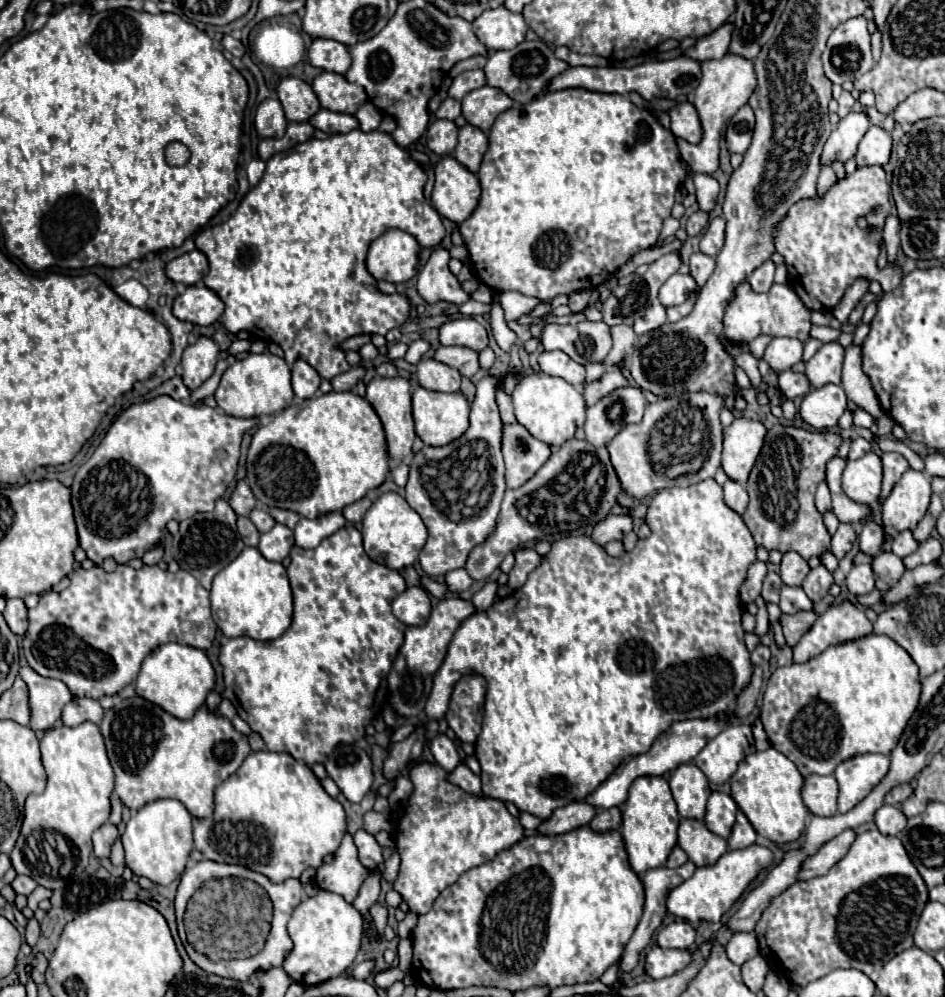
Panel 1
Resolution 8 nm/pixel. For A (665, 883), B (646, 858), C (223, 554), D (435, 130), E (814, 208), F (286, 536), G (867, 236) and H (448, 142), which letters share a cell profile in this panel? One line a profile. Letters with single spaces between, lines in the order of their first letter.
A
B
C
D H
E G
F

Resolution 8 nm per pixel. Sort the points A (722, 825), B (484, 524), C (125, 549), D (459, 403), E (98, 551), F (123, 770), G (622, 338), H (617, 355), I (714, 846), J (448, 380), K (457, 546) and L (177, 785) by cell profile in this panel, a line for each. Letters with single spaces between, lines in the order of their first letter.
A
B K
C E
D
F L
G H
I
J

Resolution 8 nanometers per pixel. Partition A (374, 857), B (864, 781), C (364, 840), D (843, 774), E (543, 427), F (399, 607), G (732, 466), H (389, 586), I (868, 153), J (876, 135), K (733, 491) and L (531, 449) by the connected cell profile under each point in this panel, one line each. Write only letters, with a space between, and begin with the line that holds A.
A C
B D
E
F
G
H
I J
K
L

